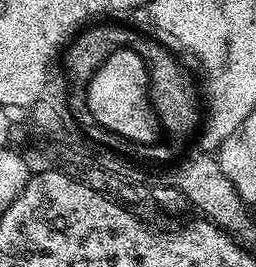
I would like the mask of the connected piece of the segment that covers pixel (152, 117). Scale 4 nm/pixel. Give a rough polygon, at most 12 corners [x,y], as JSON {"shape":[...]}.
{"shape":[[115,49],[86,88],[100,126],[155,145],[146,63]]}

